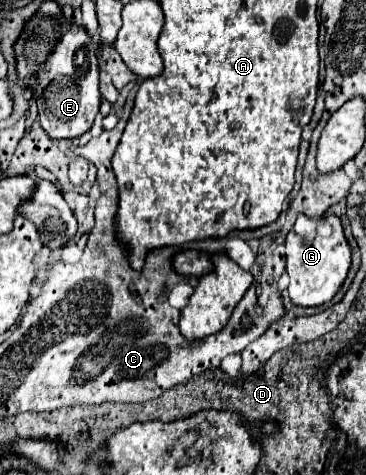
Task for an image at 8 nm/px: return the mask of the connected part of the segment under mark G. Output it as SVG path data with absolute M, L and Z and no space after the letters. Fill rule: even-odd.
M300 215L286 237L286 273L290 275L288 297L294 305L316 307L332 301L340 291L350 269L350 245L344 237L342 221L336 215L330 215L322 221L314 221L306 215ZM322 229L330 229L324 233Z

